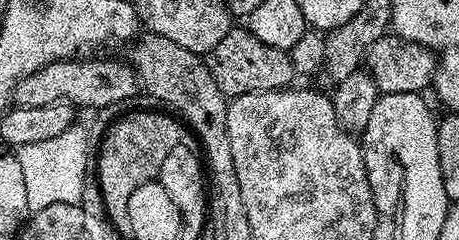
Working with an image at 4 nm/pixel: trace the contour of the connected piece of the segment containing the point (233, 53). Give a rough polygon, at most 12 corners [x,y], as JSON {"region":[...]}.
{"region":[[229,30],[206,56],[226,96],[291,87],[289,51]]}

